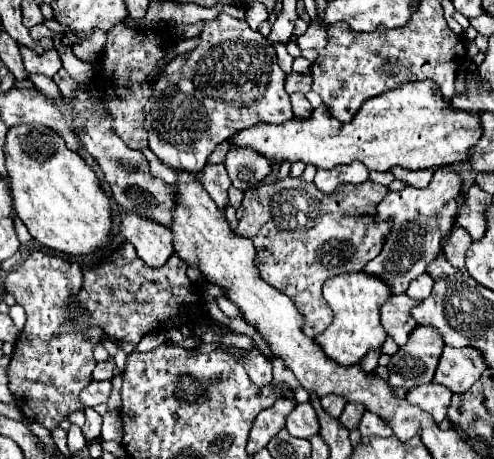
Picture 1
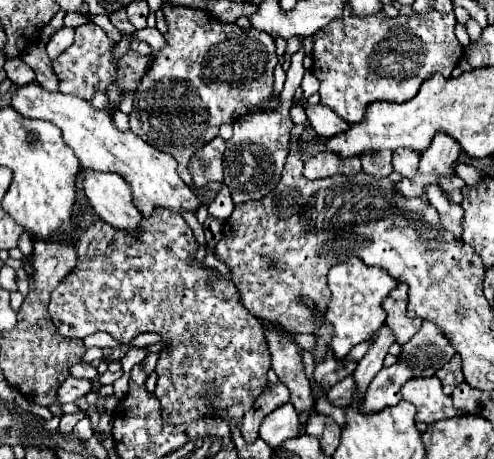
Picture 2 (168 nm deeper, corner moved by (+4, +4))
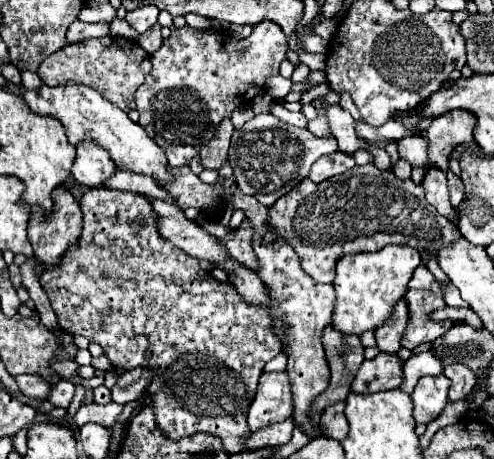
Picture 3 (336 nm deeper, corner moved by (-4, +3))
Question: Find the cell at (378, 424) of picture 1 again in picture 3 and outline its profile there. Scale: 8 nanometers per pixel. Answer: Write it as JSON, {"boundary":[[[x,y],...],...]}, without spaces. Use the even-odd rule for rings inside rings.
{"boundary":[[[432,351],[416,353],[408,361],[404,361],[404,383],[402,383],[400,389],[412,393],[412,389],[416,387],[420,377],[440,375],[442,371],[444,371],[444,365],[436,355],[432,355]]]}

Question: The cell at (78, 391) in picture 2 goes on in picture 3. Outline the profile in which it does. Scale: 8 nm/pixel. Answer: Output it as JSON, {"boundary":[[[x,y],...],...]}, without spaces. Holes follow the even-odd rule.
{"boundary":[[[60,379],[56,385],[52,385],[52,389],[50,389],[50,403],[54,405],[54,407],[68,407],[70,405],[70,401],[72,401],[72,397],[74,397],[74,385],[70,383],[70,381],[66,381],[66,379]]]}

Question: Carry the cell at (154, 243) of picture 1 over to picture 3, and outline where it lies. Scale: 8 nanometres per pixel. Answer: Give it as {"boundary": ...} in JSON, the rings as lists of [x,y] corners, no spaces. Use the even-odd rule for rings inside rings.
{"boundary":[[[84,139],[76,145],[76,157],[72,163],[72,177],[82,183],[96,187],[114,175],[114,161],[100,145],[92,139]]]}

